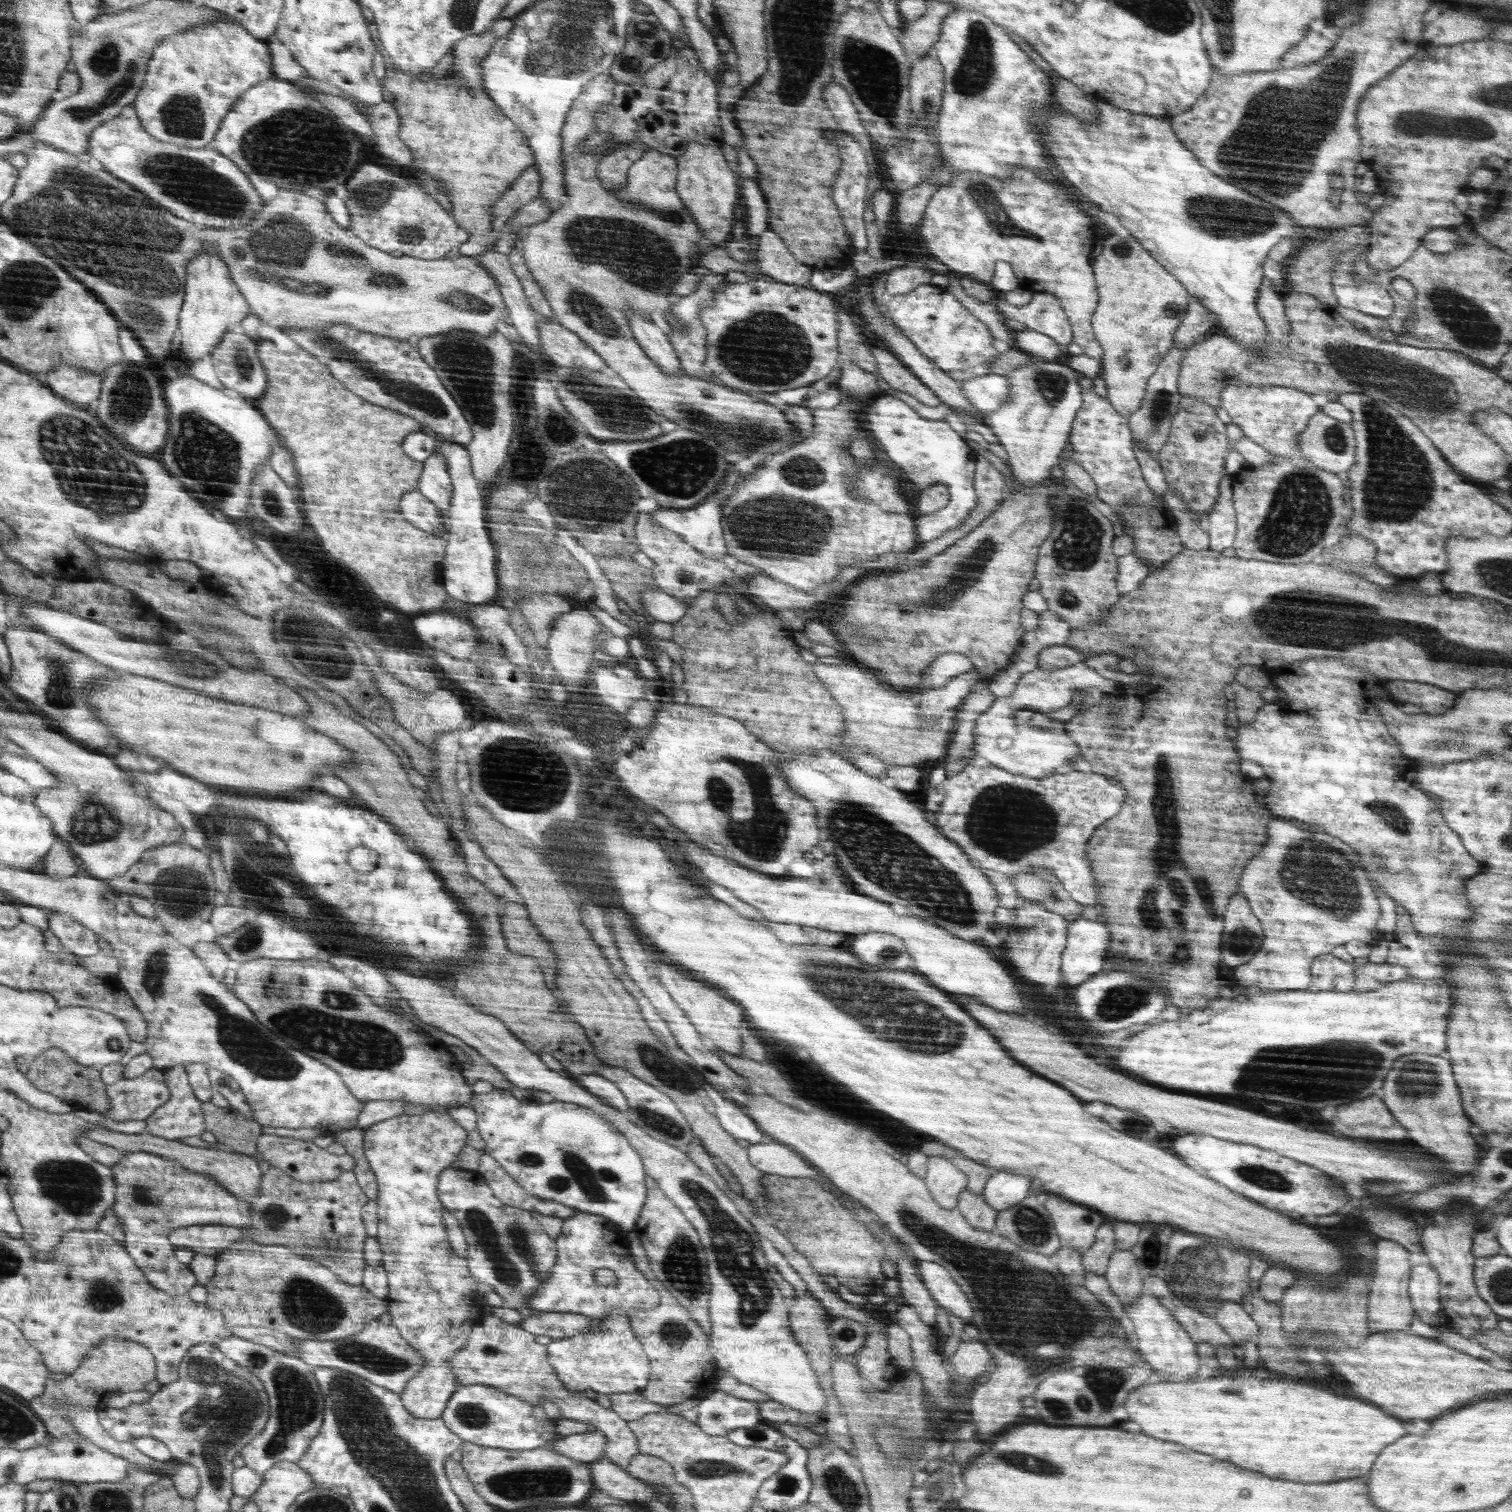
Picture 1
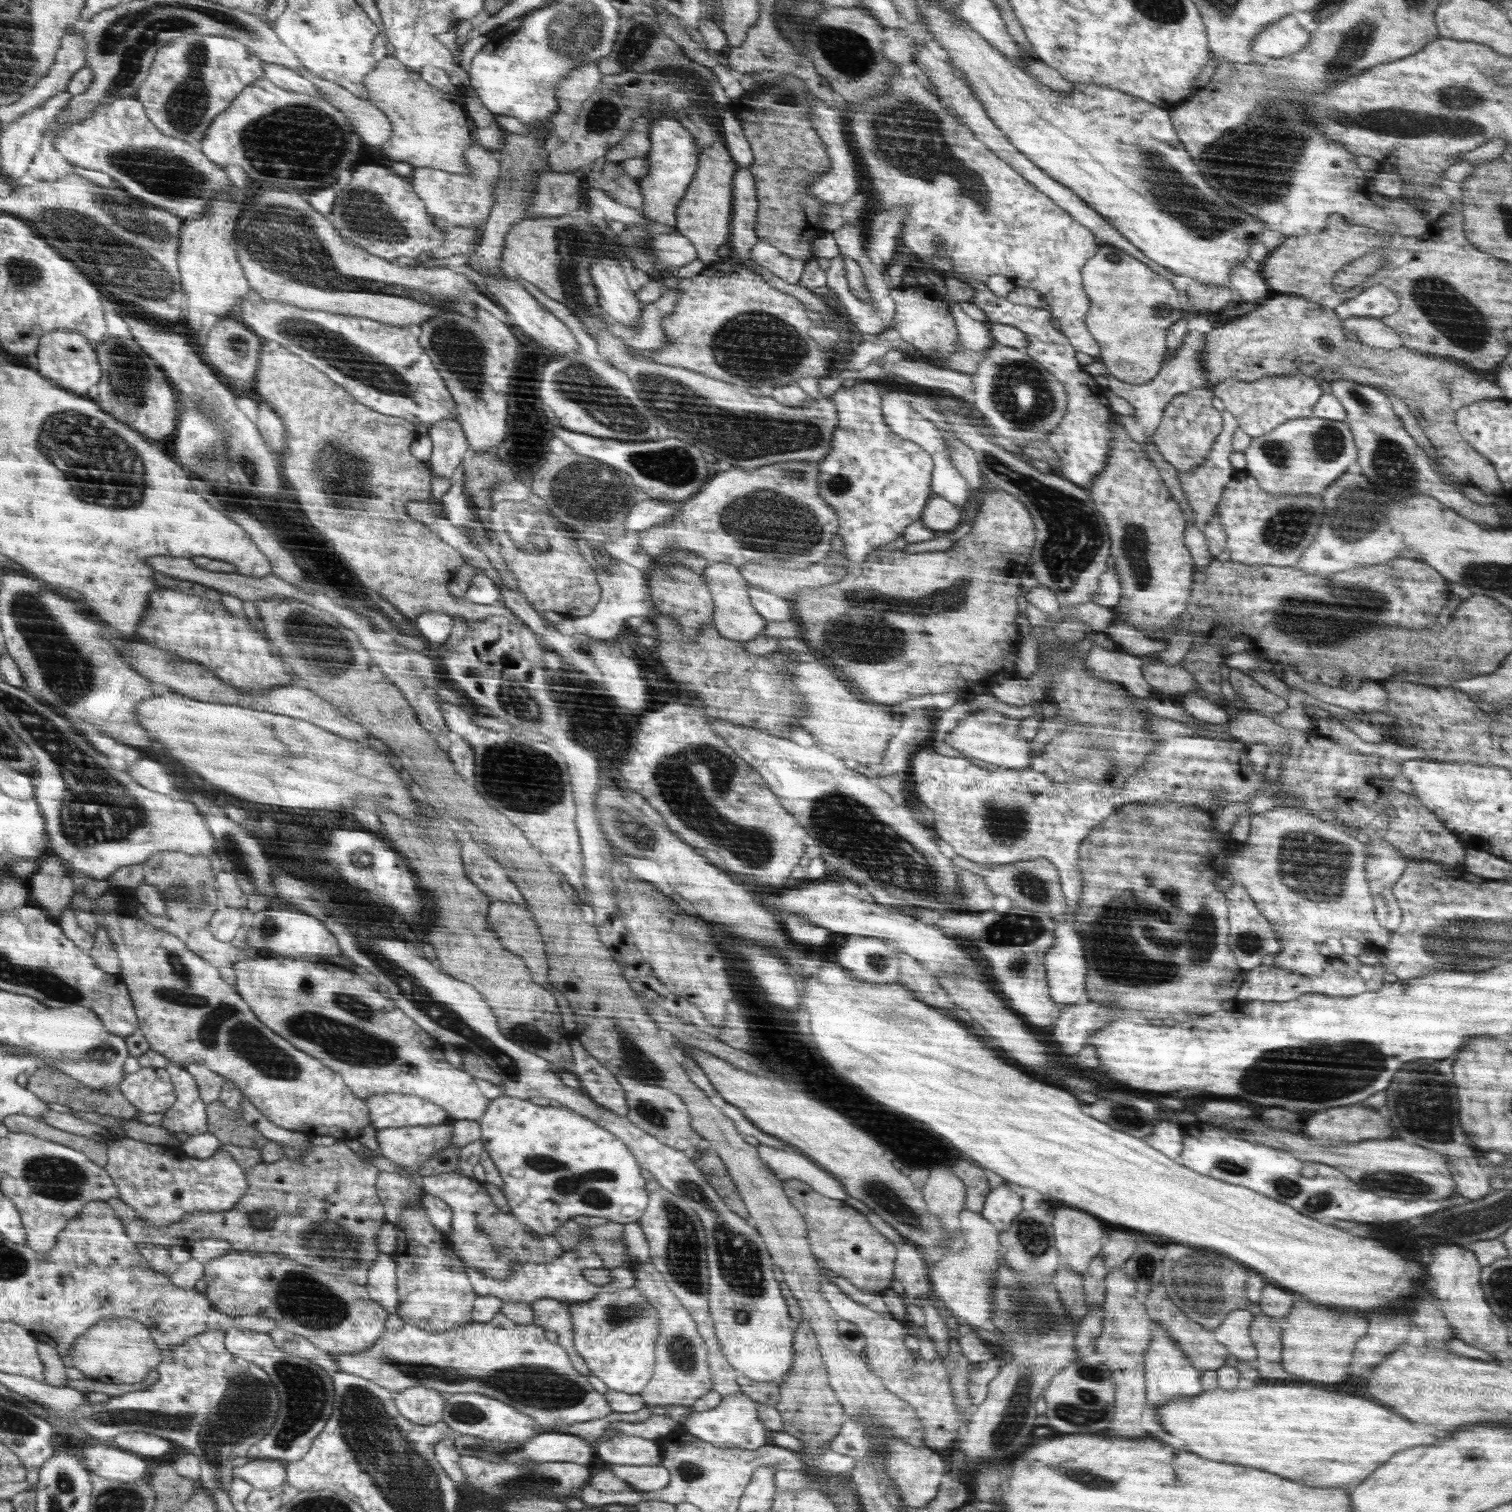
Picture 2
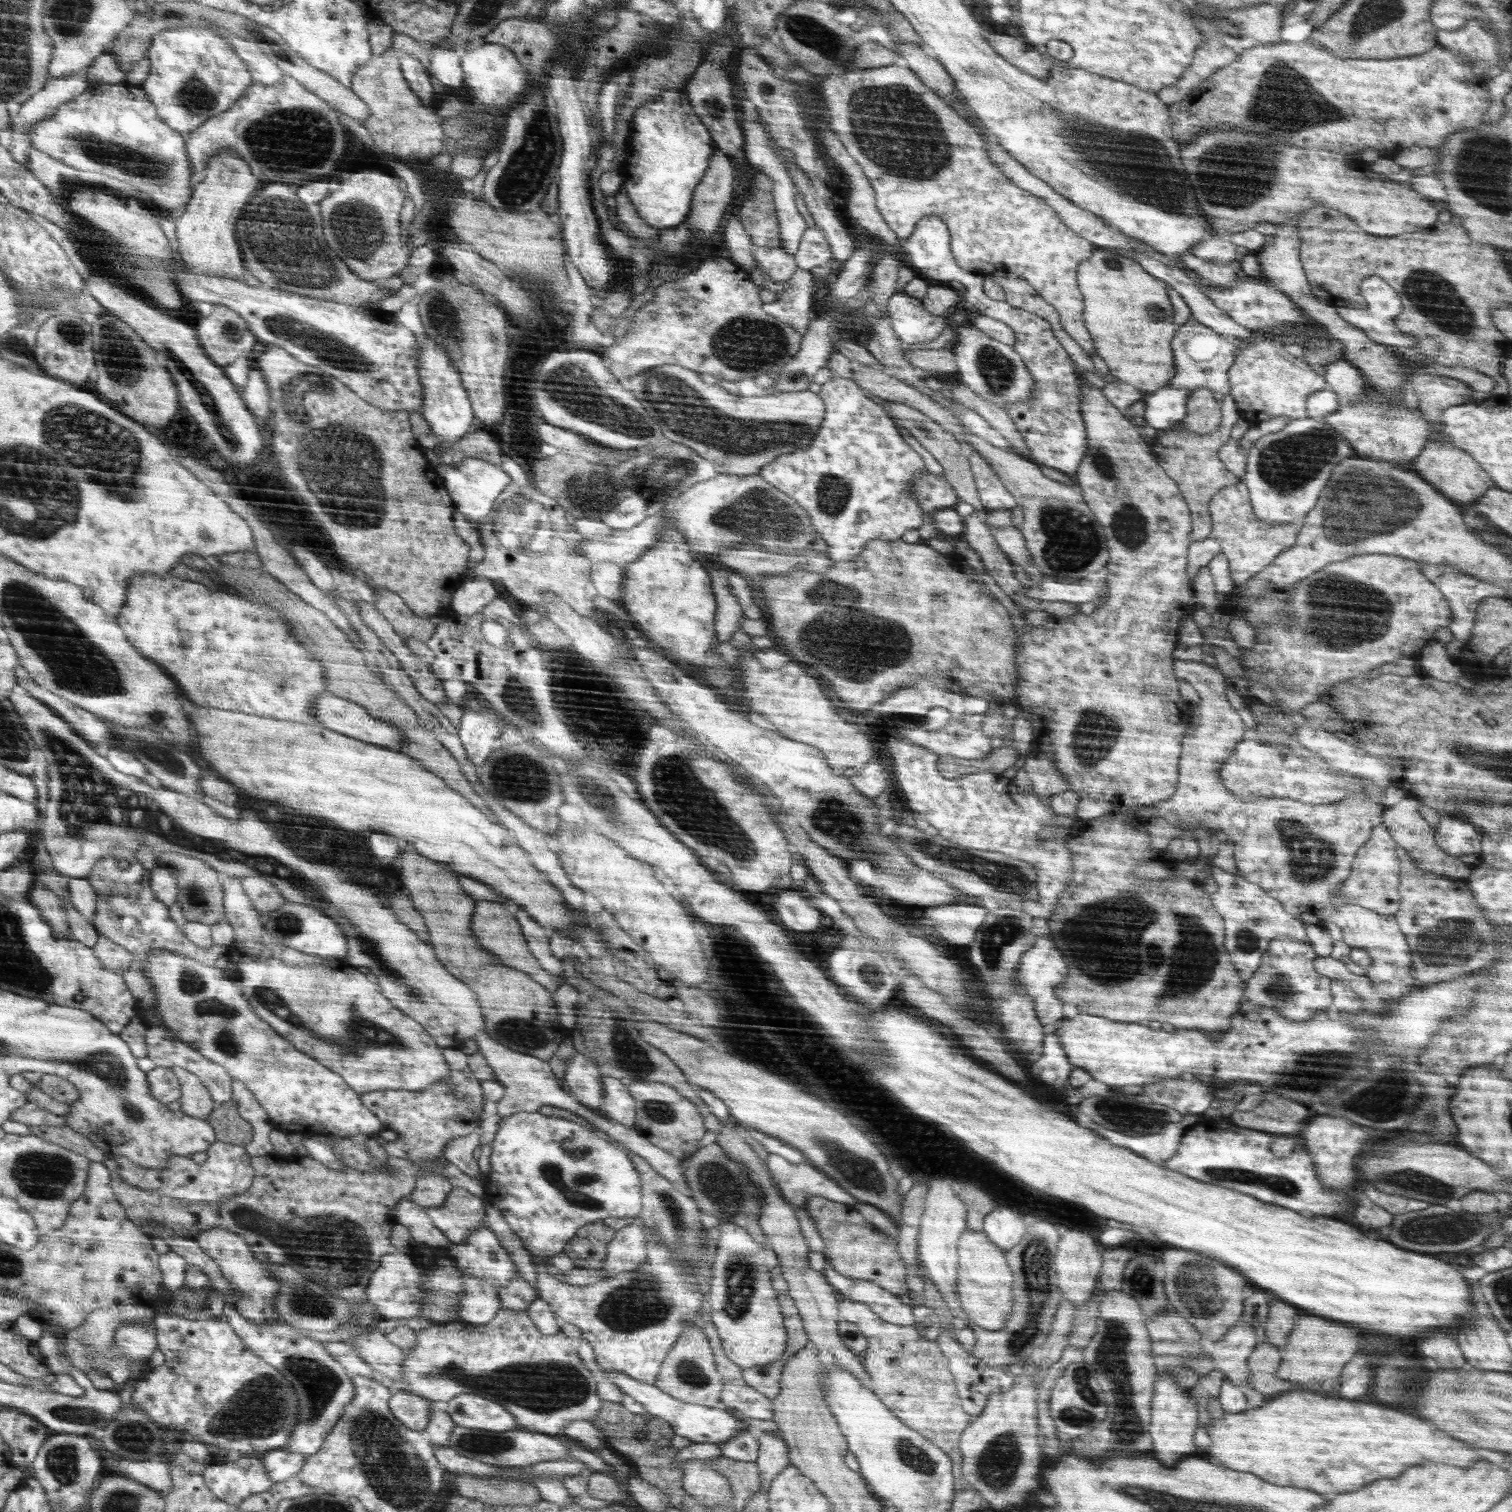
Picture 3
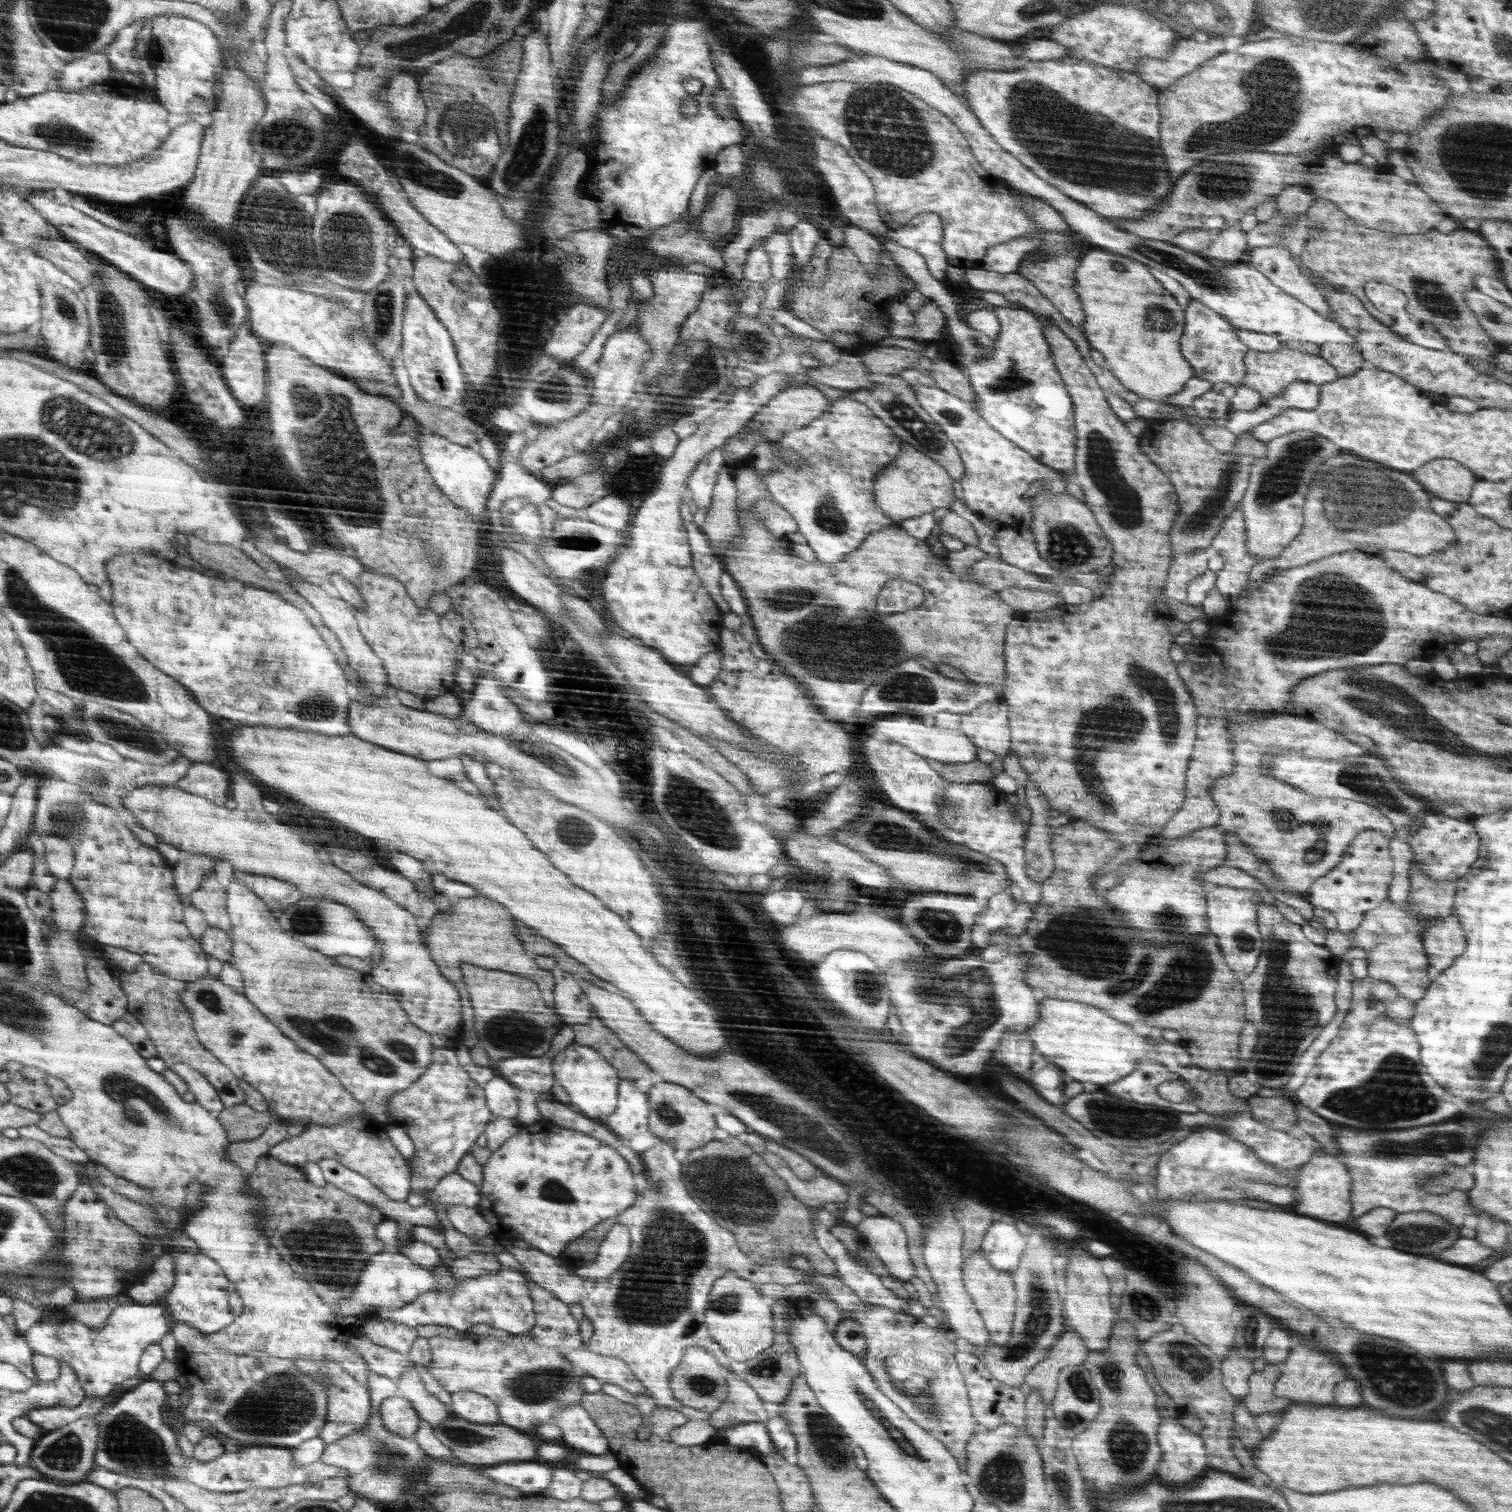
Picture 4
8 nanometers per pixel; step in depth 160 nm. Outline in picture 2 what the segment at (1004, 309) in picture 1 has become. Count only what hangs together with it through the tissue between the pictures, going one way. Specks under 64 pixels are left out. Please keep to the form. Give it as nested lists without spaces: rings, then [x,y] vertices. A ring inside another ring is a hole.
[[[931,256],[931,260],[928,260],[926,264],[932,269],[936,268],[936,270],[943,272],[942,277],[944,278],[956,278],[956,280],[961,280],[968,284],[968,286],[971,286],[975,290],[975,293],[970,301],[976,306],[979,306],[980,310],[984,311],[984,314],[987,316],[987,322],[1010,325],[1021,330],[1029,340],[1029,345],[1025,349],[1026,352],[1028,352],[1034,360],[1040,361],[1064,384],[1069,406],[1067,406],[1067,412],[1065,412],[1061,424],[1059,424],[1055,430],[1049,432],[1047,444],[1050,444],[1054,452],[1057,452],[1060,457],[1059,464],[1056,466],[1058,474],[1068,481],[1073,481],[1073,484],[1081,486],[1083,489],[1090,488],[1090,482],[1105,468],[1105,464],[1107,464],[1107,460],[1109,460],[1111,438],[1113,438],[1109,431],[1109,426],[1111,426],[1112,423],[1111,420],[1113,420],[1112,408],[1110,408],[1105,389],[1100,387],[1094,380],[1094,377],[1084,371],[1080,363],[1076,360],[1075,353],[1077,349],[1073,347],[1069,337],[1066,337],[1062,331],[1059,331],[1058,328],[1054,326],[1051,312],[1048,309],[1033,307],[1032,305],[1014,304],[1013,301],[1009,301],[1006,297],[998,296],[996,293],[990,291],[984,283],[978,283],[978,281],[974,281],[974,279],[962,279],[959,274],[953,274],[953,268],[947,256]]]

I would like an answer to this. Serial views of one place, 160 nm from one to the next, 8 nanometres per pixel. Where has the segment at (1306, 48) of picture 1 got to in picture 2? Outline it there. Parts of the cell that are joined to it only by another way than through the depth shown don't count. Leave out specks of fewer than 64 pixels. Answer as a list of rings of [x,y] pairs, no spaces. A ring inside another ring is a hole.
[[[1286,15],[1276,23],[1268,25],[1260,35],[1252,40],[1252,51],[1268,56],[1270,59],[1282,58],[1300,52],[1310,43],[1310,34],[1302,28],[1298,19]]]

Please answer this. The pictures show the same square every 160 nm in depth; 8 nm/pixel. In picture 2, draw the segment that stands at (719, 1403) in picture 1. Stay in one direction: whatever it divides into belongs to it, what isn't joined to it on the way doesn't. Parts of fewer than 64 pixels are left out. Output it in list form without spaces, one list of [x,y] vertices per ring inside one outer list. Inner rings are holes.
[[[732,1393],[722,1397],[718,1406],[703,1412],[692,1412],[682,1424],[689,1433],[708,1441],[708,1444],[716,1448],[742,1448],[742,1450],[756,1450],[771,1444],[769,1433],[765,1426],[760,1422],[757,1413],[757,1404],[749,1396],[743,1393]]]

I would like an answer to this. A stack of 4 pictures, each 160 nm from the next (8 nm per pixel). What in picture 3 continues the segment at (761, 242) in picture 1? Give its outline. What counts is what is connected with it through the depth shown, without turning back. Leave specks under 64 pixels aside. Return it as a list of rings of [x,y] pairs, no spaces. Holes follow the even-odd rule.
[[[755,248],[754,258],[758,266],[764,271],[764,274],[776,285],[788,280],[797,269],[797,264],[793,254],[784,252],[782,248]]]

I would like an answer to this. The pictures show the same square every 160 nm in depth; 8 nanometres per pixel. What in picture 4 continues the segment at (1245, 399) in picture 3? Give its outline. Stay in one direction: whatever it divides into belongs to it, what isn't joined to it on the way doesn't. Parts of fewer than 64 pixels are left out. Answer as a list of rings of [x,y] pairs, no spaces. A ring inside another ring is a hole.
[[[1282,344],[1279,349],[1273,351],[1259,351],[1249,348],[1243,361],[1246,374],[1242,386],[1257,390],[1261,396],[1261,401],[1264,403],[1270,402],[1275,396],[1280,396],[1282,391],[1293,382],[1311,382],[1312,384],[1323,385],[1340,378],[1338,371],[1320,355],[1291,349],[1286,344]]]

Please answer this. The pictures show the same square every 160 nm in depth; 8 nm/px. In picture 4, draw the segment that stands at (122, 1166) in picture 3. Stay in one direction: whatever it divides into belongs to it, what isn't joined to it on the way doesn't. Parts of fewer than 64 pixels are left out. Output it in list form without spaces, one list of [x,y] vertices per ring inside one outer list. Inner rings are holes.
[[[284,1122],[270,1123],[266,1130],[254,1140],[234,1141],[228,1144],[227,1160],[239,1166],[243,1176],[250,1176],[257,1168],[257,1160],[287,1137]]]

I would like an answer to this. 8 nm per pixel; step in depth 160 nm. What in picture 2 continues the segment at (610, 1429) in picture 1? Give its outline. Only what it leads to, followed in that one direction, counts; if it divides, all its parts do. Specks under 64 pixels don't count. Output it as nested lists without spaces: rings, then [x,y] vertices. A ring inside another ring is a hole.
[[[498,1311],[490,1322],[470,1322],[462,1328],[453,1328],[448,1332],[431,1334],[411,1324],[404,1325],[399,1331],[386,1332],[377,1338],[377,1342],[365,1351],[357,1353],[338,1353],[333,1357],[337,1368],[342,1372],[373,1380],[382,1388],[391,1391],[404,1391],[414,1385],[424,1385],[436,1389],[446,1397],[454,1393],[477,1392],[504,1401],[519,1411],[534,1417],[544,1428],[553,1430],[555,1424],[574,1424],[604,1418],[614,1411],[605,1399],[605,1395],[596,1391],[588,1382],[588,1377],[574,1369],[568,1354],[561,1345],[546,1339],[546,1330],[538,1325],[516,1323]],[[622,1433],[619,1441],[615,1439],[602,1441],[594,1451],[606,1464],[622,1463],[633,1466],[662,1465],[666,1456],[666,1453],[662,1453],[658,1441],[628,1434],[622,1436]]]

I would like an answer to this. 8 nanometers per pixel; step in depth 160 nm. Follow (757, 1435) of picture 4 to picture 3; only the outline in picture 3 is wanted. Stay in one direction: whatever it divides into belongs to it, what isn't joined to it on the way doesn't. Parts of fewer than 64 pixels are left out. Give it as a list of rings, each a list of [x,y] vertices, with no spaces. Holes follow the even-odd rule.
[[[608,1368],[600,1369],[607,1373],[607,1378],[612,1383],[616,1383],[624,1393],[632,1398],[635,1398],[640,1404],[646,1407],[648,1413],[654,1417],[667,1420],[673,1428],[674,1435],[686,1437],[695,1443],[697,1442],[710,1442],[710,1444],[722,1444],[738,1433],[745,1431],[749,1427],[745,1422],[740,1421],[730,1413],[726,1412],[722,1407],[709,1407],[702,1406],[694,1403],[685,1403],[665,1392],[656,1388],[653,1384],[638,1382],[630,1378],[627,1374],[622,1374],[617,1370],[609,1370]]]

